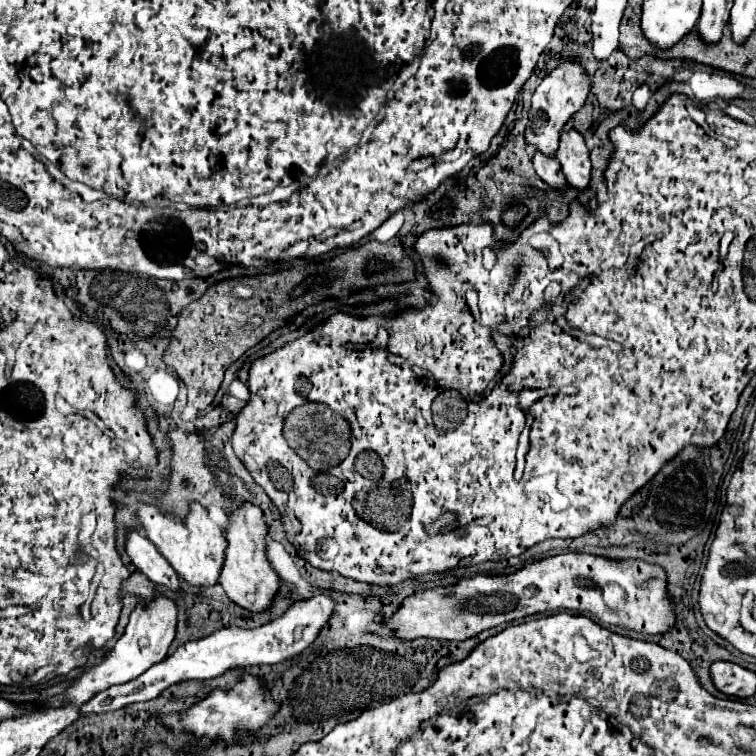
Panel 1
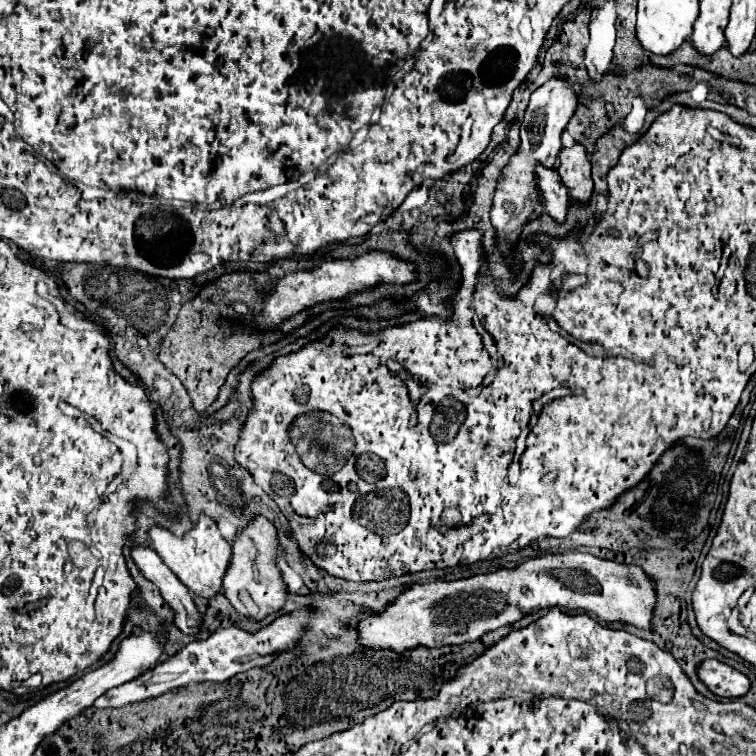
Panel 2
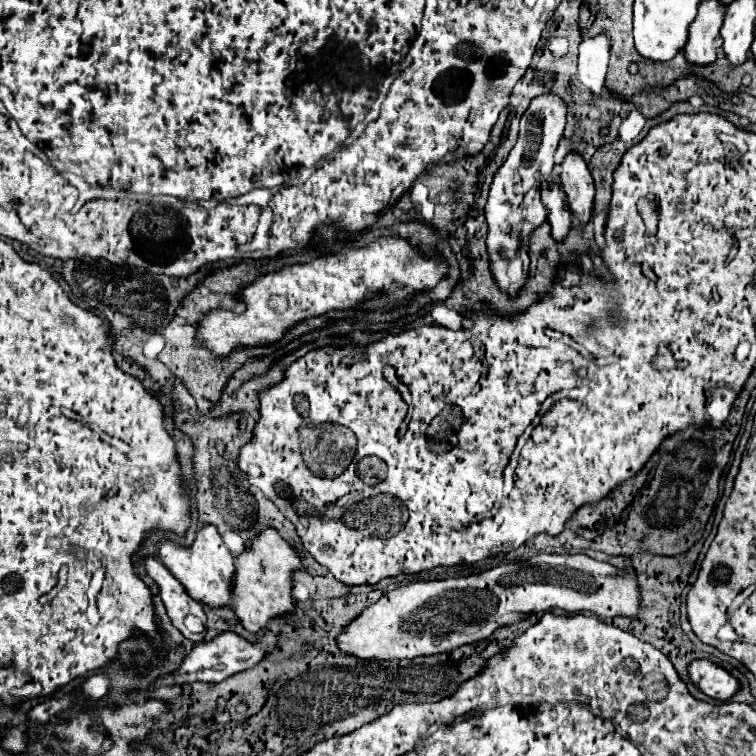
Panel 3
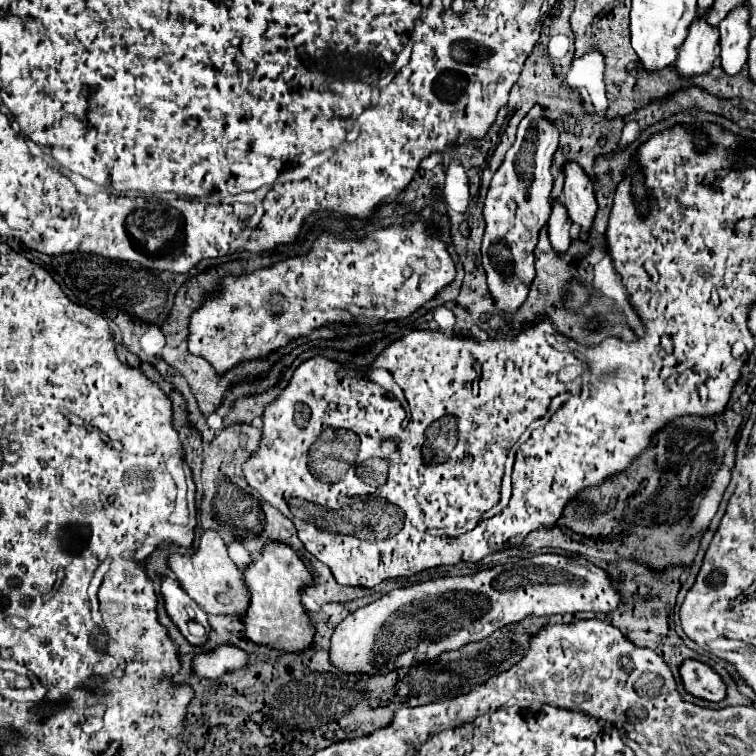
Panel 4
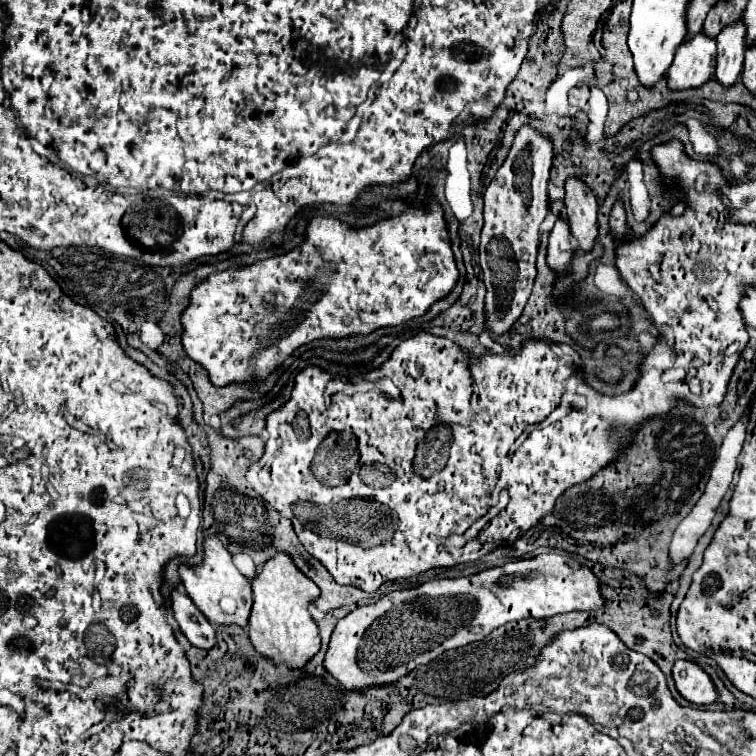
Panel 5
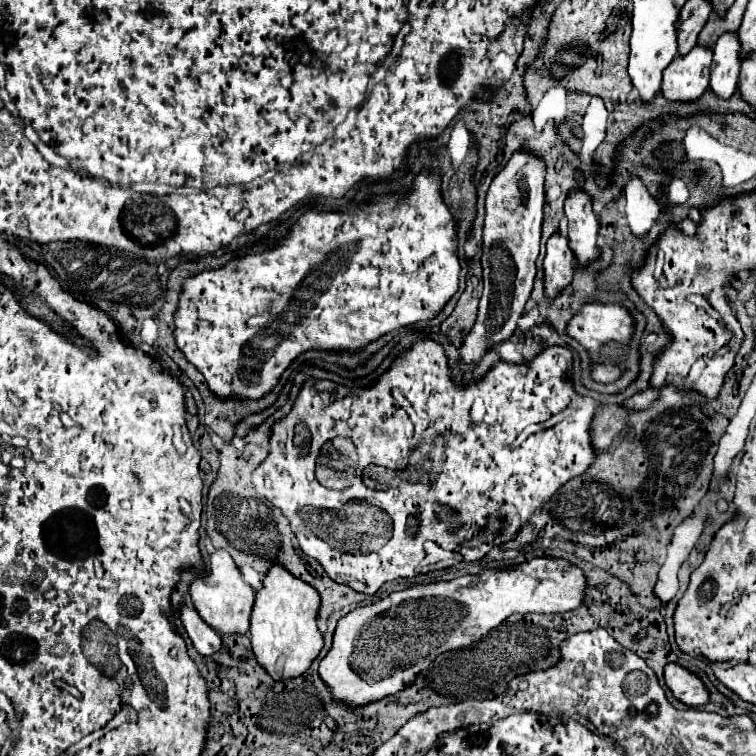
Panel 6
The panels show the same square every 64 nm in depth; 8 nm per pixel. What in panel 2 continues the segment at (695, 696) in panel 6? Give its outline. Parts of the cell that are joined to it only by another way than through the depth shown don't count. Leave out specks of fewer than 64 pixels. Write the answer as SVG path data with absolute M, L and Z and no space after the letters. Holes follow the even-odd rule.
M704 660L698 666L698 678L706 684L706 688L720 696L720 698L740 698L748 692L750 682L738 670L718 662L718 660Z

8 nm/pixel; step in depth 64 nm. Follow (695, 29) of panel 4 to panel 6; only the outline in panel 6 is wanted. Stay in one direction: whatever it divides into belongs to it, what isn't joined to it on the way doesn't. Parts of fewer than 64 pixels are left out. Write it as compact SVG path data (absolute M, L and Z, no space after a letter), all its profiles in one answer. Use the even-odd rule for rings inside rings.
M696 46L696 50L688 52L684 58L676 56L664 70L662 96L670 102L696 102L708 88L710 64L712 64L712 50L702 50L700 46Z

